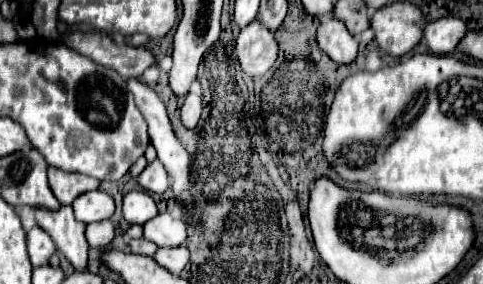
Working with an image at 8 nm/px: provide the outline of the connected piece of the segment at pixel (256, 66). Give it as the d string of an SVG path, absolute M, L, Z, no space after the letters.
M253 20L251 24L247 24L247 28L239 32L235 48L247 50L247 60L241 62L241 66L249 76L263 76L265 72L269 72L279 52L279 44L273 32L265 28L259 20Z

